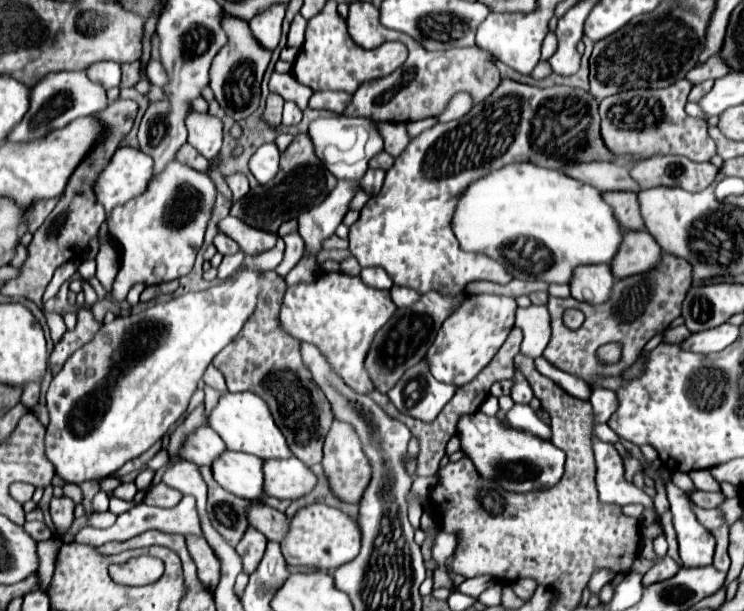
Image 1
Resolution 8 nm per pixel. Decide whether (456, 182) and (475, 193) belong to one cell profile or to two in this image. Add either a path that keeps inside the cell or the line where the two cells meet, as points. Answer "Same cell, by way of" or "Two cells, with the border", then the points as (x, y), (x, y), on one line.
Two cells, with the border (460, 246), (452, 228), (452, 220), (458, 207), (459, 199), (462, 198), (466, 188), (491, 171), (521, 163)

